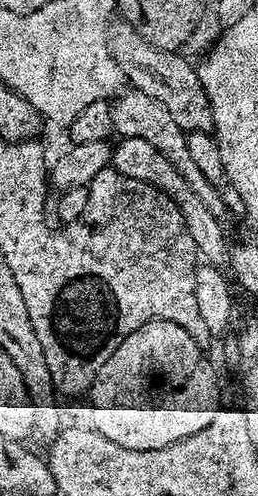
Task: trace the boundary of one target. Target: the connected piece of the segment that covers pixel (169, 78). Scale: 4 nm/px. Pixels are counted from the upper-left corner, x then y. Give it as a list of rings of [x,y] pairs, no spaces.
[[[119,20],[117,24],[118,33],[111,32],[107,36],[106,45],[116,59],[129,88],[138,89],[148,95],[148,99],[156,99],[156,103],[164,103],[172,119],[176,119],[176,123],[180,123],[187,134],[211,132],[214,128],[214,116],[206,89],[198,78],[197,68],[193,64],[189,65],[181,57],[181,52],[152,47],[152,43],[144,40],[127,21]]]

